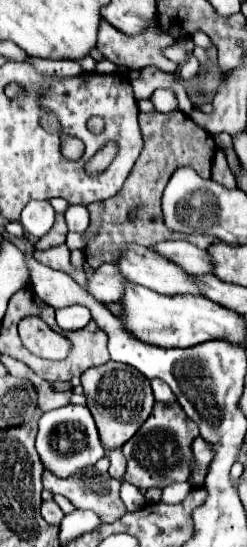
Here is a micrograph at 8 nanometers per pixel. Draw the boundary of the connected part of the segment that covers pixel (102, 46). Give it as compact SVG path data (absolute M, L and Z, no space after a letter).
M102 21L98 33L98 51L114 65L126 65L130 69L142 69L146 65L156 65L160 69L176 69L176 65L162 55L162 49L172 43L172 37L160 33L158 23L154 23L142 35L128 37Z

